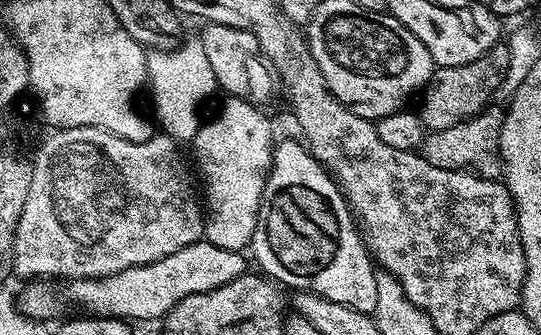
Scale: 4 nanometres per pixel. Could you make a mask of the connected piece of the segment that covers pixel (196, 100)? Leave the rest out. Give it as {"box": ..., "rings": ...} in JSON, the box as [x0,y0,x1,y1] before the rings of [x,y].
{"box":[147,37,217,141],"rings":[[[192,37],[184,44],[173,46],[171,49],[156,49],[148,55],[148,78],[147,86],[152,86],[152,107],[156,110],[154,114],[155,122],[163,134],[169,135],[177,141],[191,141],[196,135],[197,129],[202,122],[200,116],[200,106],[203,105],[204,99],[212,95],[212,91],[217,90],[214,69],[210,69],[210,61],[206,57],[206,49],[202,49],[199,38]]]}

